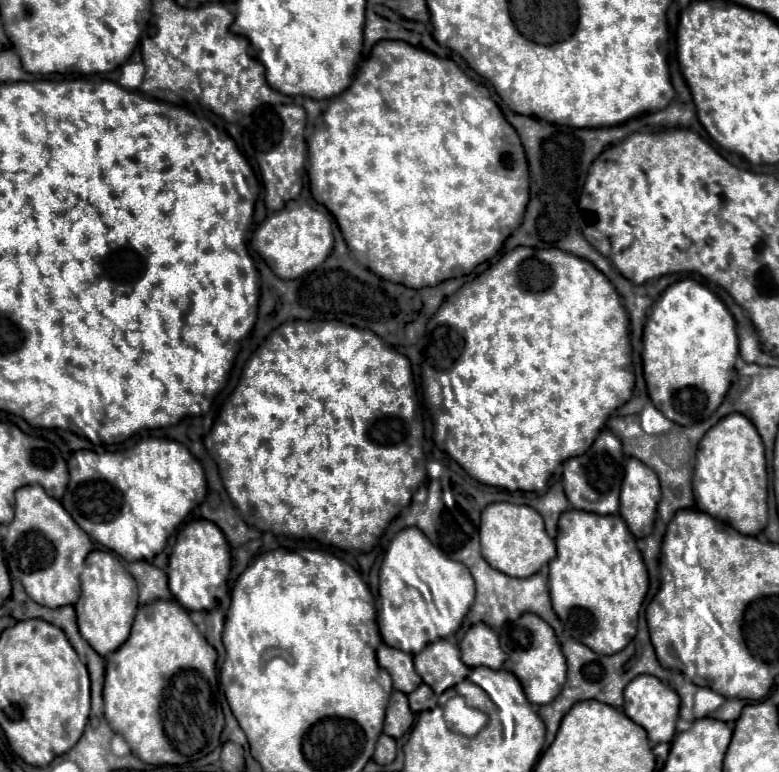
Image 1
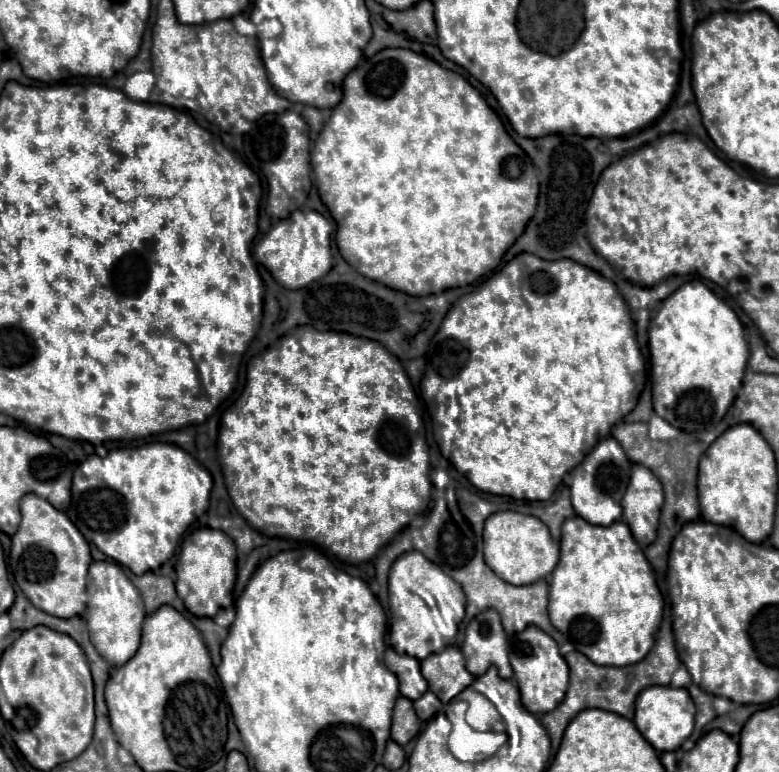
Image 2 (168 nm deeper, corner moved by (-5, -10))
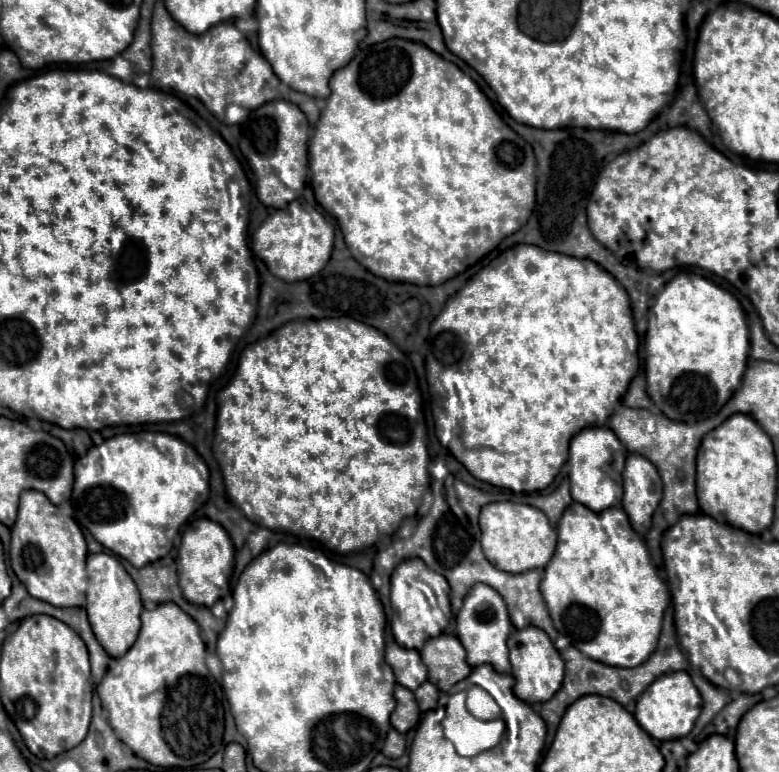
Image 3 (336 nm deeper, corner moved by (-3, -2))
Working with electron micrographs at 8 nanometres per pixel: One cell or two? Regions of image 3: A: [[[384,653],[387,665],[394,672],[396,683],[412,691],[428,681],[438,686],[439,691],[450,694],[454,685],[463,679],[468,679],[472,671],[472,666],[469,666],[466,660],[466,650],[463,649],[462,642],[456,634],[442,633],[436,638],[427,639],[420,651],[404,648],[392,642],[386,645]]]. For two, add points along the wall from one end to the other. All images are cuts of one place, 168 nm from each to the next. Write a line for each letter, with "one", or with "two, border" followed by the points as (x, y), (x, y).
A: two, border (420, 651), (420, 658), (426, 668), (428, 680)

